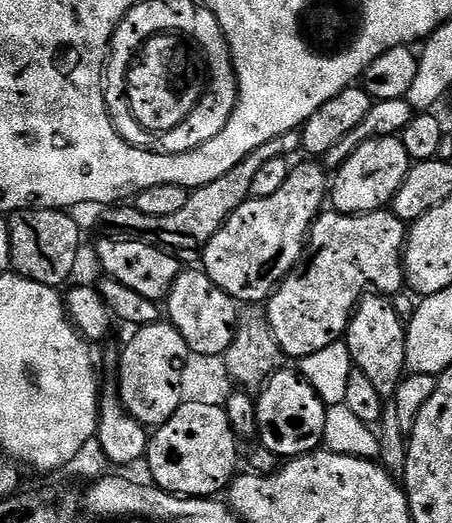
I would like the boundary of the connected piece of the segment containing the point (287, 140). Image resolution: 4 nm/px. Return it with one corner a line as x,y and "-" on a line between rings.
300,130
288,131
271,141
267,141
267,145
263,145
251,152
245,158
243,166
237,167
227,176
227,182
224,185
222,180
216,179
211,181
211,185
203,185
196,188
190,194
187,205
183,205
183,209
179,209
179,213
171,213
167,217
147,217
147,213
139,213
136,206
117,205
112,209
106,210
109,212
106,213
105,219
117,230
114,232
124,233
126,236
135,238
141,243
158,247
163,253
180,259
182,264
196,264
193,262
196,259
198,262
202,258
205,246
209,244
211,237
215,237
215,233
219,233
221,224
229,220
229,214
234,211
239,200
246,194
249,180
253,178
255,173
259,173
259,168
266,161
282,157
293,157
296,151
300,152
301,150

